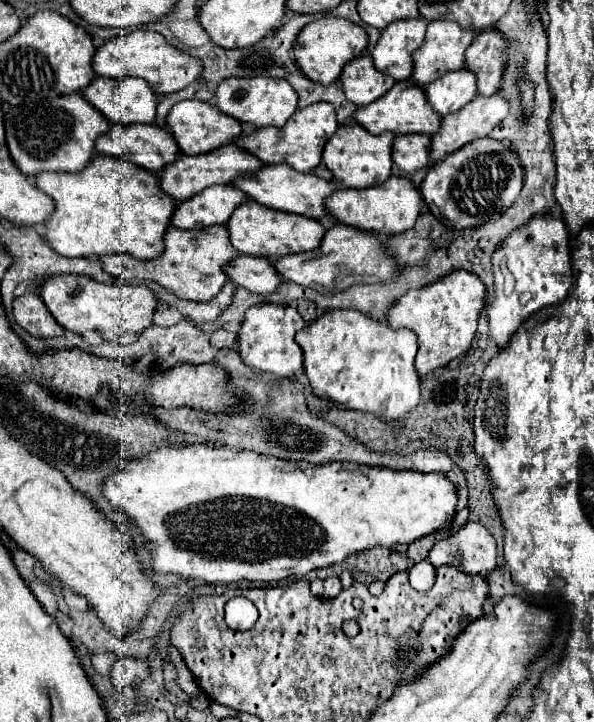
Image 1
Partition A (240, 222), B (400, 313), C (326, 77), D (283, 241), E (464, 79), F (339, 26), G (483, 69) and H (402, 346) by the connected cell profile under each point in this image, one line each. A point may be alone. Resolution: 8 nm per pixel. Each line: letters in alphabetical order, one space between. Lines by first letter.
A D
B
C F
E
G
H

